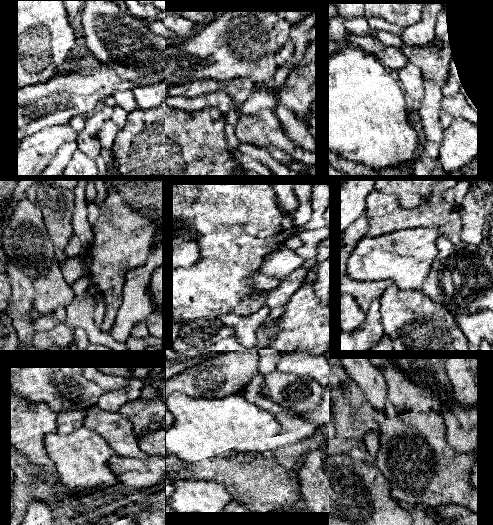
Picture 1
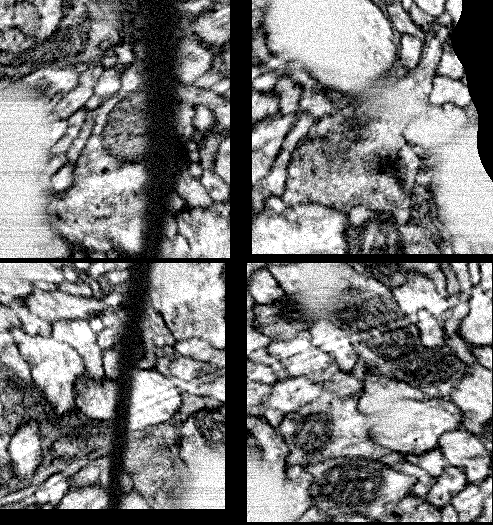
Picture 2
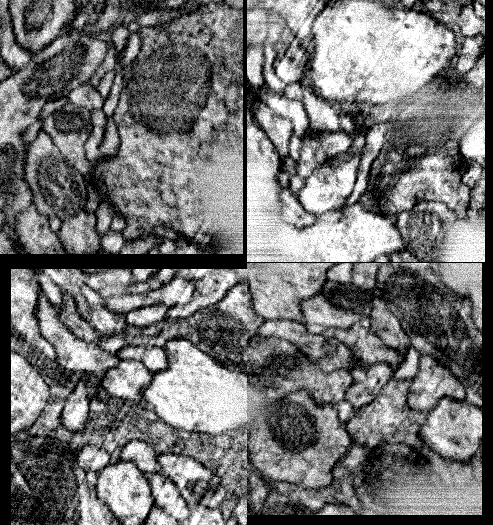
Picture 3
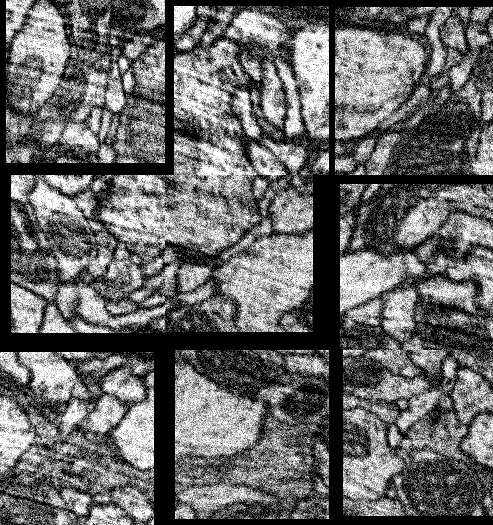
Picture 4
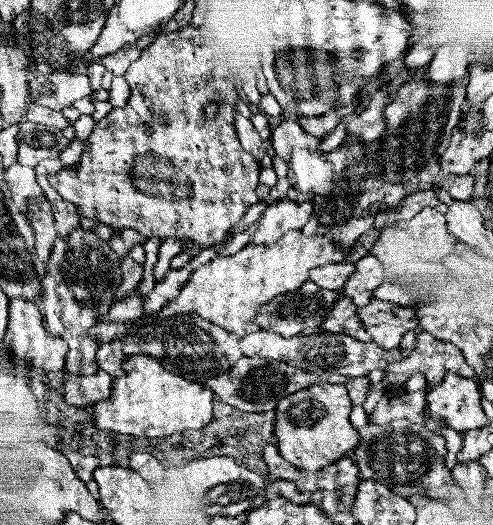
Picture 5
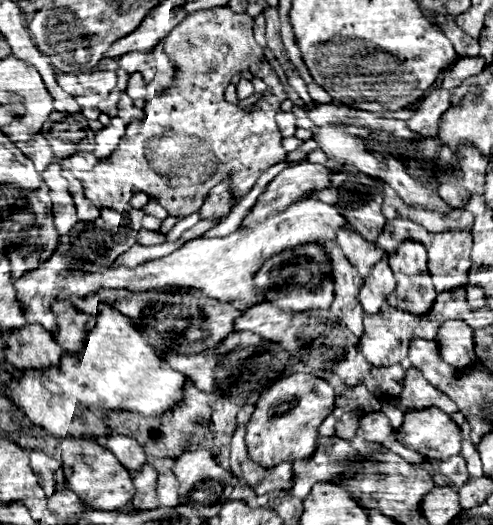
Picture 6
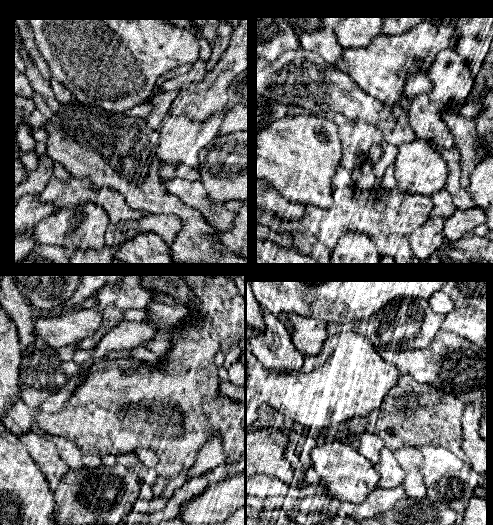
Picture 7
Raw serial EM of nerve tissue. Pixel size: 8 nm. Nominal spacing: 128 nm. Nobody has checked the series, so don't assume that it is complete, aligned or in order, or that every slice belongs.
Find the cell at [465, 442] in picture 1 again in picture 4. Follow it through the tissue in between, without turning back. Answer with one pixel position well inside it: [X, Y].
[472, 396]

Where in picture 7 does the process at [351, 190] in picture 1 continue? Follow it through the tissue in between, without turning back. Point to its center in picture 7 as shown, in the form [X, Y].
[222, 501]

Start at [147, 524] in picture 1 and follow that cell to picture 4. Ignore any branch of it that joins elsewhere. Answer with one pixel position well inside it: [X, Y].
[134, 502]

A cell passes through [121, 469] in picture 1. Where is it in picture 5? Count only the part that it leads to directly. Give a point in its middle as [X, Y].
[83, 393]

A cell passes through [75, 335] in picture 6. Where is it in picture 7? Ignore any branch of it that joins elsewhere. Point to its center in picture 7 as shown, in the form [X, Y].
[309, 337]

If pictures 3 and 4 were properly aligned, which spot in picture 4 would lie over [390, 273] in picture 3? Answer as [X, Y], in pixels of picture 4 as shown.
[425, 310]

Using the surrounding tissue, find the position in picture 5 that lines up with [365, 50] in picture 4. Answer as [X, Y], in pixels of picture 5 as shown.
[332, 15]

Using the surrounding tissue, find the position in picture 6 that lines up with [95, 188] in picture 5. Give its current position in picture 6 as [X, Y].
[118, 194]

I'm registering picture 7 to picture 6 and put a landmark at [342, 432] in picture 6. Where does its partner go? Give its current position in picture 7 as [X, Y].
[356, 177]

